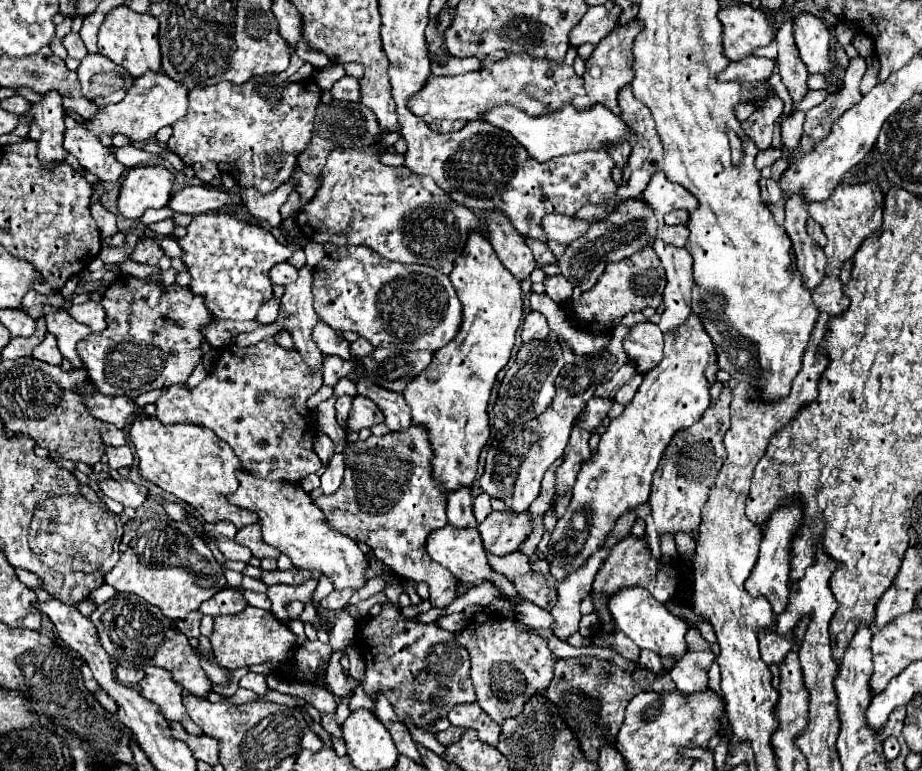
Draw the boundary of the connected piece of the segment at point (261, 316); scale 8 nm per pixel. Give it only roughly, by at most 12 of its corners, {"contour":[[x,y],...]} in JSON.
{"contour":[[273,297],[260,307],[256,320],[273,323],[280,314],[280,299]]}

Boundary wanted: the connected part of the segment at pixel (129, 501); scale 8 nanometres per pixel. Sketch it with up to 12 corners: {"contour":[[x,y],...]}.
{"contour":[[105,479],[105,497],[123,507],[141,507],[149,493],[129,479]]}

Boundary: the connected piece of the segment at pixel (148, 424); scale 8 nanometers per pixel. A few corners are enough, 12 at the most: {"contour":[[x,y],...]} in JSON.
{"contour":[[131,425],[139,475],[207,523],[259,523],[227,495],[243,465],[211,429]]}

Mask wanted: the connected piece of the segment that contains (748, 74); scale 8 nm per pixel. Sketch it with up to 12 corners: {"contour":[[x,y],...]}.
{"contour":[[749,55],[721,71],[725,81],[767,81],[775,59]]}

